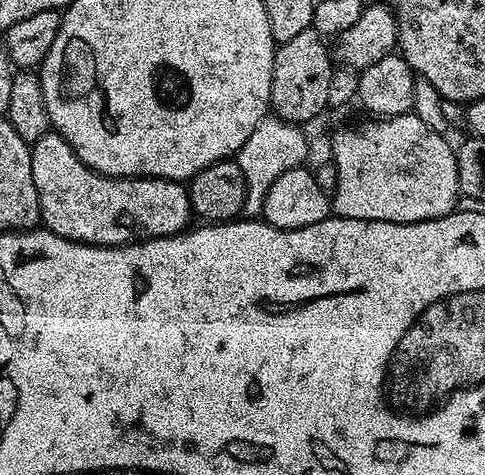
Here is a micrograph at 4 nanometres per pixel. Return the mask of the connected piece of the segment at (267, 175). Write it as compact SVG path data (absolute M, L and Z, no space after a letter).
M267 115L262 122L248 135L244 147L240 147L236 154L236 160L240 171L244 171L246 183L246 202L242 213L247 218L254 219L262 212L262 200L268 195L268 187L284 175L284 171L292 171L303 164L306 157L306 137L301 133L299 126L293 121L283 121L277 115Z

